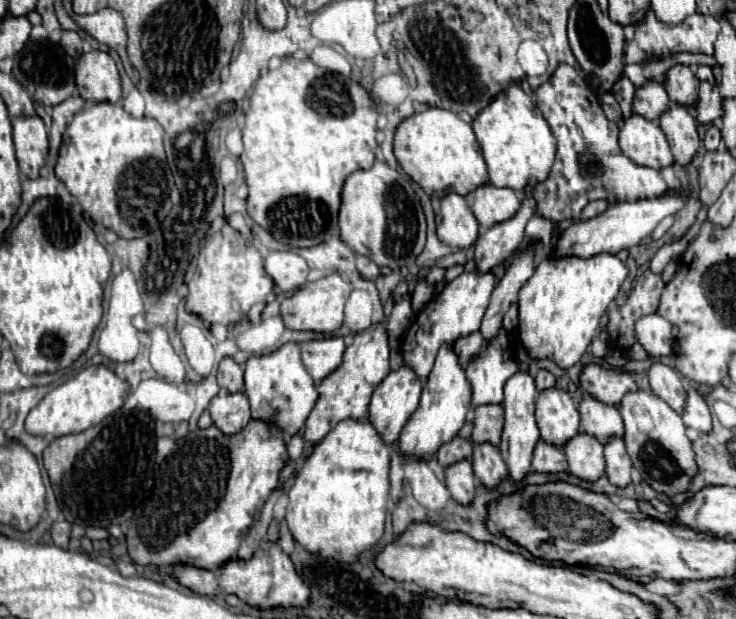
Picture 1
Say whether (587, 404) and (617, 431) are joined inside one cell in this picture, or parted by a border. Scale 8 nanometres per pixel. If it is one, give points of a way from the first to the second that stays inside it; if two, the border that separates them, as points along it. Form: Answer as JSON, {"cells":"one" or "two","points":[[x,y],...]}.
{"cells":"one","points":[[594,411]]}

